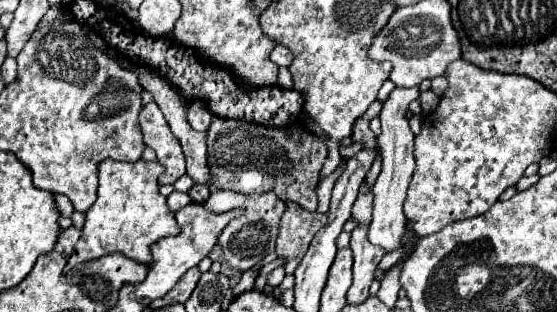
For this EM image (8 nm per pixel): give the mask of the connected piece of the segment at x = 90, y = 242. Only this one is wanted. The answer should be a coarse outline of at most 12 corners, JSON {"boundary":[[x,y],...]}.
{"boundary":[[159,162],[99,164],[99,192],[67,262],[151,260],[179,234]]}

